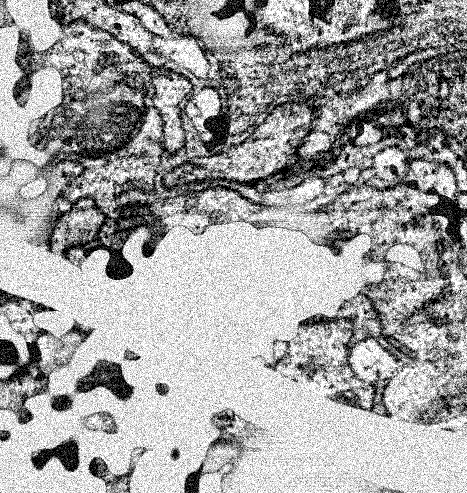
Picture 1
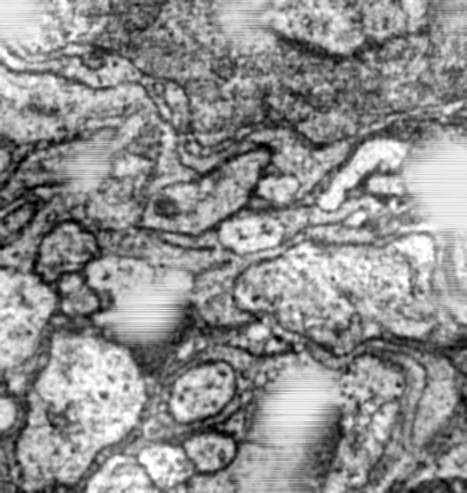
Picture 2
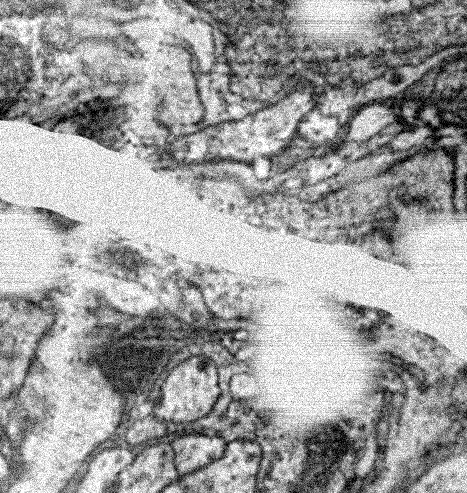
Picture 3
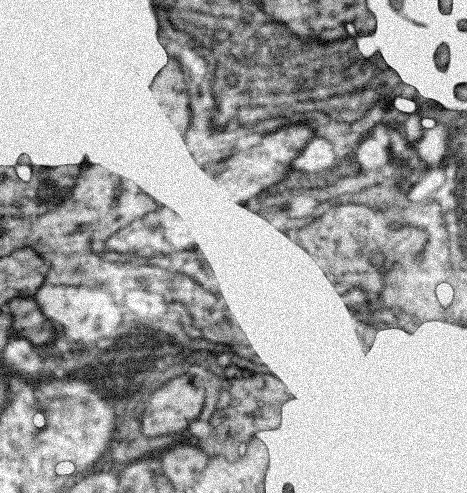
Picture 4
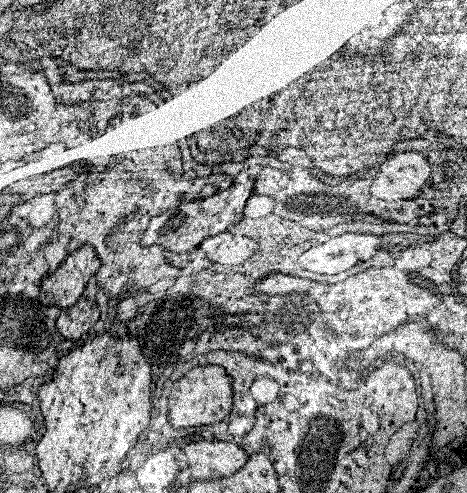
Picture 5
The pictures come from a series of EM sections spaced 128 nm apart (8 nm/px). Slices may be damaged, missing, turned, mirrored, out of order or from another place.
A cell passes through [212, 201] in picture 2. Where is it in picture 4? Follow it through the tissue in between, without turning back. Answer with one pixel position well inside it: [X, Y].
[249, 173]

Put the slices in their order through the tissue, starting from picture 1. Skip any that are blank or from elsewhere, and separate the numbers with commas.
1, 3, 4, 2, 5

